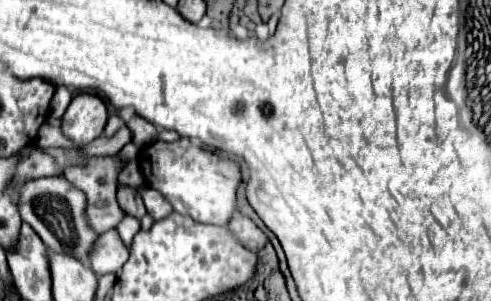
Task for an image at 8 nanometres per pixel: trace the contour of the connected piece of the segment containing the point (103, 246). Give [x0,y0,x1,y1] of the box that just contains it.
[90,229,128,275]

